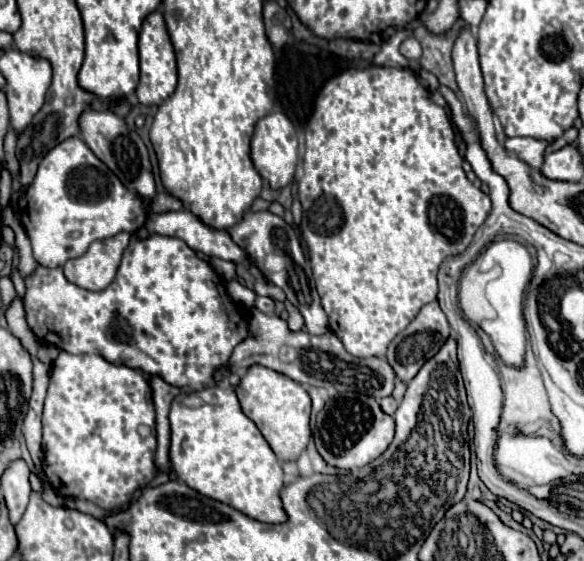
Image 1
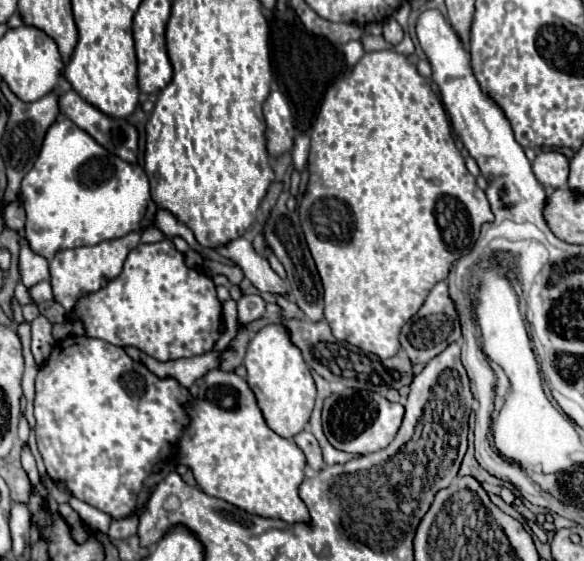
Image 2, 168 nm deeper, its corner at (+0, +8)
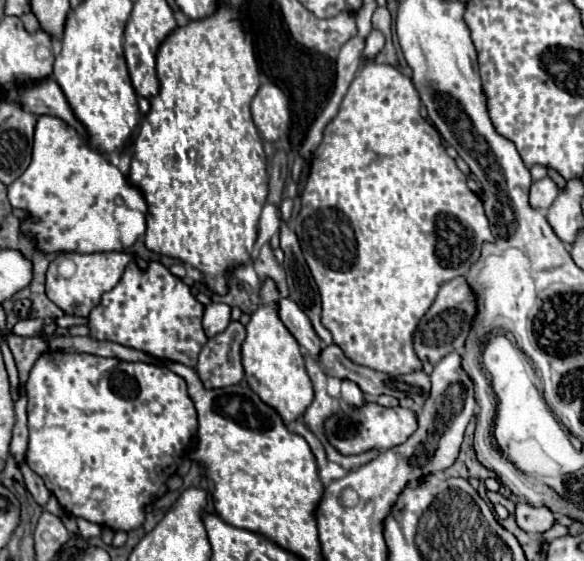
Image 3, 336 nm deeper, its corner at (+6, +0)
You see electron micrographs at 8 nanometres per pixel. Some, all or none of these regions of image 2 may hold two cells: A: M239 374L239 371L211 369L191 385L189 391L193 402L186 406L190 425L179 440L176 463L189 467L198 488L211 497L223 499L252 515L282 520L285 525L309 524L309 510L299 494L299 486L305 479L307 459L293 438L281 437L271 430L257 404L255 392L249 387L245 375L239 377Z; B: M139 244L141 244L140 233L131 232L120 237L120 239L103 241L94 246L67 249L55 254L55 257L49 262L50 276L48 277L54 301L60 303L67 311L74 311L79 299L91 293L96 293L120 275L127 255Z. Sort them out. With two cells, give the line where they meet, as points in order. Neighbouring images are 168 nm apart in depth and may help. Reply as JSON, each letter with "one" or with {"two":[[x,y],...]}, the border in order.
{"A":"one","B":"one"}

